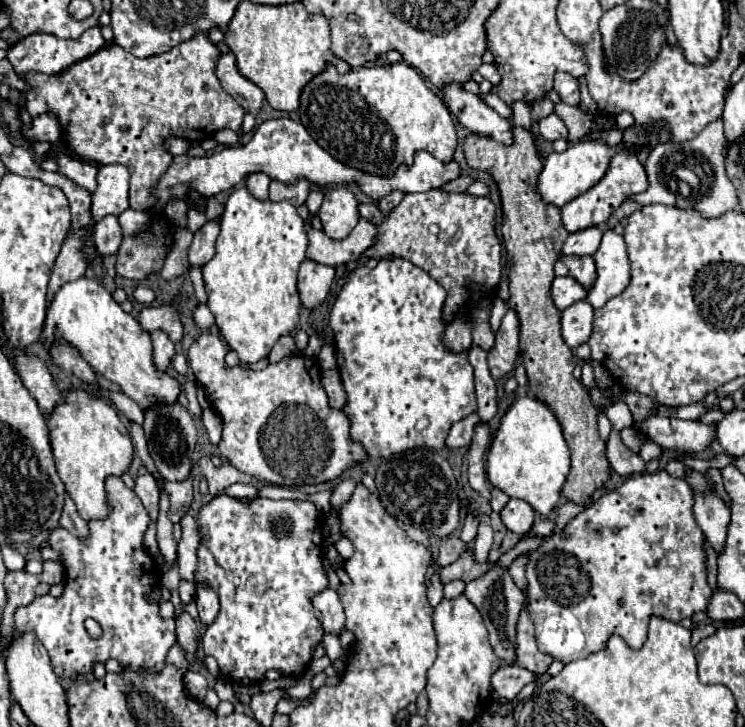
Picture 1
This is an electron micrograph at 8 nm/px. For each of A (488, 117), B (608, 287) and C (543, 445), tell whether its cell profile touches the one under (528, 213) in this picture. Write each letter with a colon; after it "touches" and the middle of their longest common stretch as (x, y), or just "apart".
A: touches (495, 139)
B: apart
C: touches (562, 435)

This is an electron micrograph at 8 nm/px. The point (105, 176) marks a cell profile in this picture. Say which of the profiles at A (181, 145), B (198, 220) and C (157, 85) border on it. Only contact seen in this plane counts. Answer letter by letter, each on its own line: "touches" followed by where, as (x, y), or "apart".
A: apart
B: apart
C: touches (129, 177)

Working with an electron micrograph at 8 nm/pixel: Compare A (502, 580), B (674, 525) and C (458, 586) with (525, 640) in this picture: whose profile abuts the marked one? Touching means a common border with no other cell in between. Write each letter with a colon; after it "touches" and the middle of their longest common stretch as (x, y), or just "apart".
A: touches (515, 632)
B: touches (533, 635)
C: apart

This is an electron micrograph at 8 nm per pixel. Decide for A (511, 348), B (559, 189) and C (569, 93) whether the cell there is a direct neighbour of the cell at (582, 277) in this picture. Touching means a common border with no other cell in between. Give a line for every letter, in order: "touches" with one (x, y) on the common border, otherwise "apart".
A: apart
B: apart
C: apart

